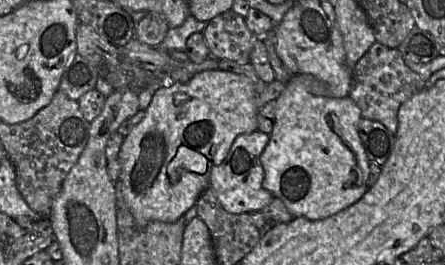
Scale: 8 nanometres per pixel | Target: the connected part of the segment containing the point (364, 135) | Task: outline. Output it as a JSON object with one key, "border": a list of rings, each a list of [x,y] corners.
{"border":[[[364,117],[359,121],[358,130],[369,160],[383,166],[393,150],[395,134],[379,121]]]}

